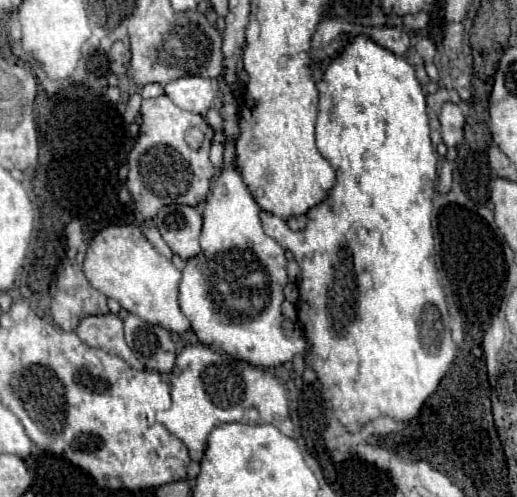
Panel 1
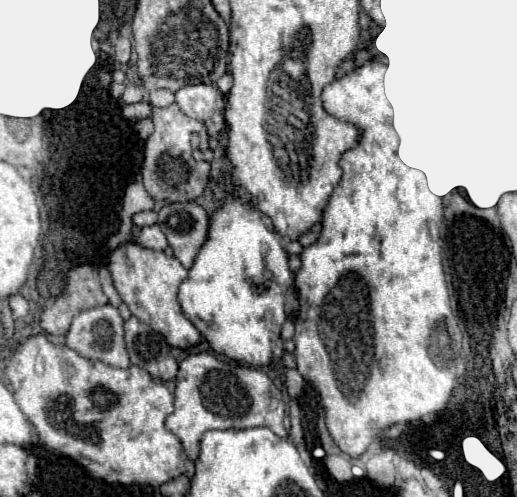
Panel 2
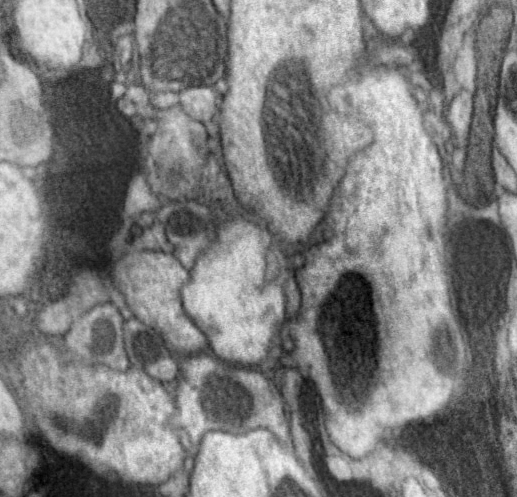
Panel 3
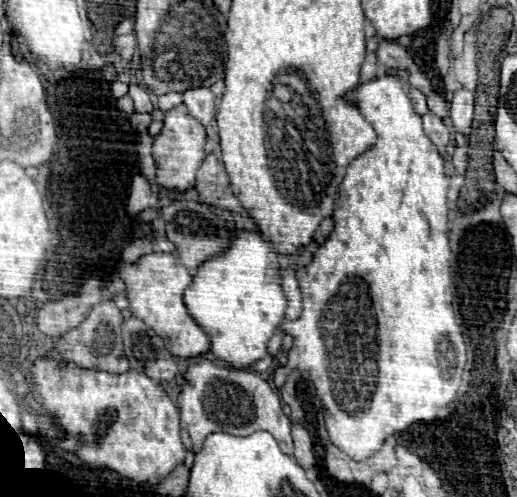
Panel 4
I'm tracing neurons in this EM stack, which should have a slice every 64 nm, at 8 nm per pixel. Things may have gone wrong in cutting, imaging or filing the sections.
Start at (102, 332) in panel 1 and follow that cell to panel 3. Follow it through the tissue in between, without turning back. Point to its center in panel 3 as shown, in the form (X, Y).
(97, 339)

